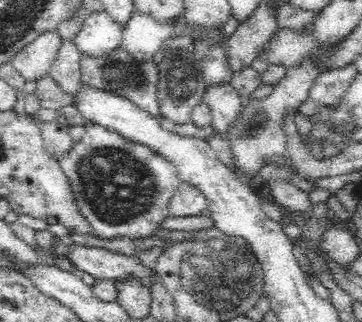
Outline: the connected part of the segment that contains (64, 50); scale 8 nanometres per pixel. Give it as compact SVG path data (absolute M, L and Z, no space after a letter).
M70 39L62 41L58 52L58 58L49 72L50 78L64 93L76 96L83 85L80 80L80 52Z

